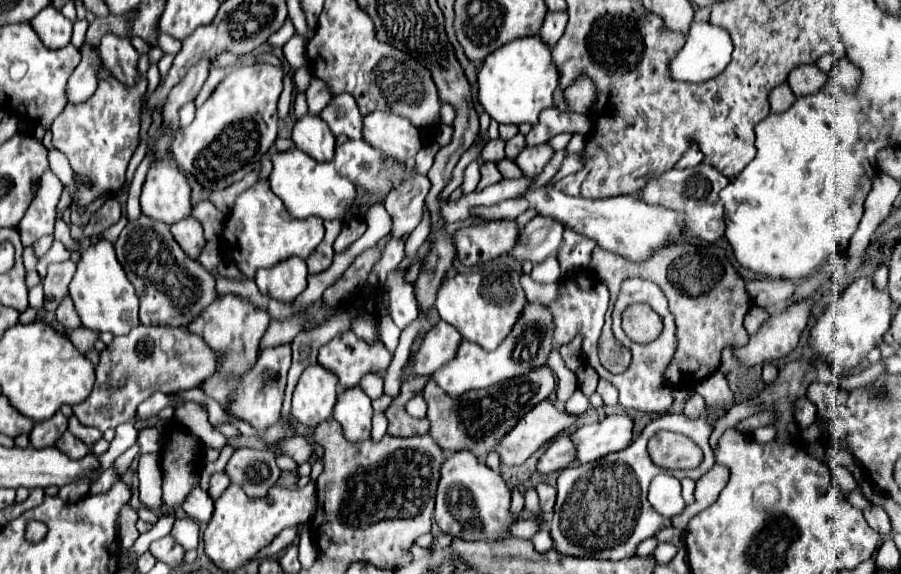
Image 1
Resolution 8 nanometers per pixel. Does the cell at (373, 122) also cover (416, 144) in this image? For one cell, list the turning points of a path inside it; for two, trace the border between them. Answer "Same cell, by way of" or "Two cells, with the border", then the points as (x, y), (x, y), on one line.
Same cell, by way of (392, 137)

